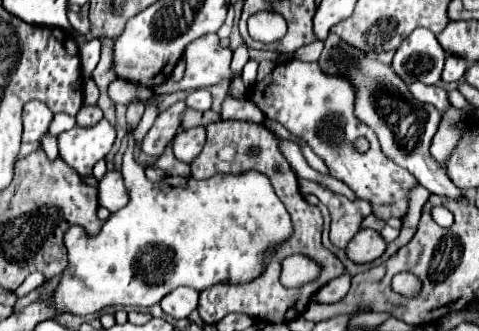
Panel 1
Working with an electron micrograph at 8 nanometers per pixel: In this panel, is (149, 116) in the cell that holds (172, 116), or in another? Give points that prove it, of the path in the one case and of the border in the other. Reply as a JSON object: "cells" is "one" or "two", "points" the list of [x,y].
{"cells":"two","points":[[141,148],[144,137],[152,128],[152,125],[154,125],[154,121],[156,121],[156,119],[158,118],[160,112]]}

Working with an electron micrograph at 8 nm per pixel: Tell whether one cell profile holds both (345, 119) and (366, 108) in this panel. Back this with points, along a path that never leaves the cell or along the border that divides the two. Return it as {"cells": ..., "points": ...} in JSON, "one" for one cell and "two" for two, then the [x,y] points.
{"cells":"two","points":[[343,76],[351,78],[351,82],[357,86],[355,114],[357,114],[358,119],[361,119],[374,131],[381,146]]}

